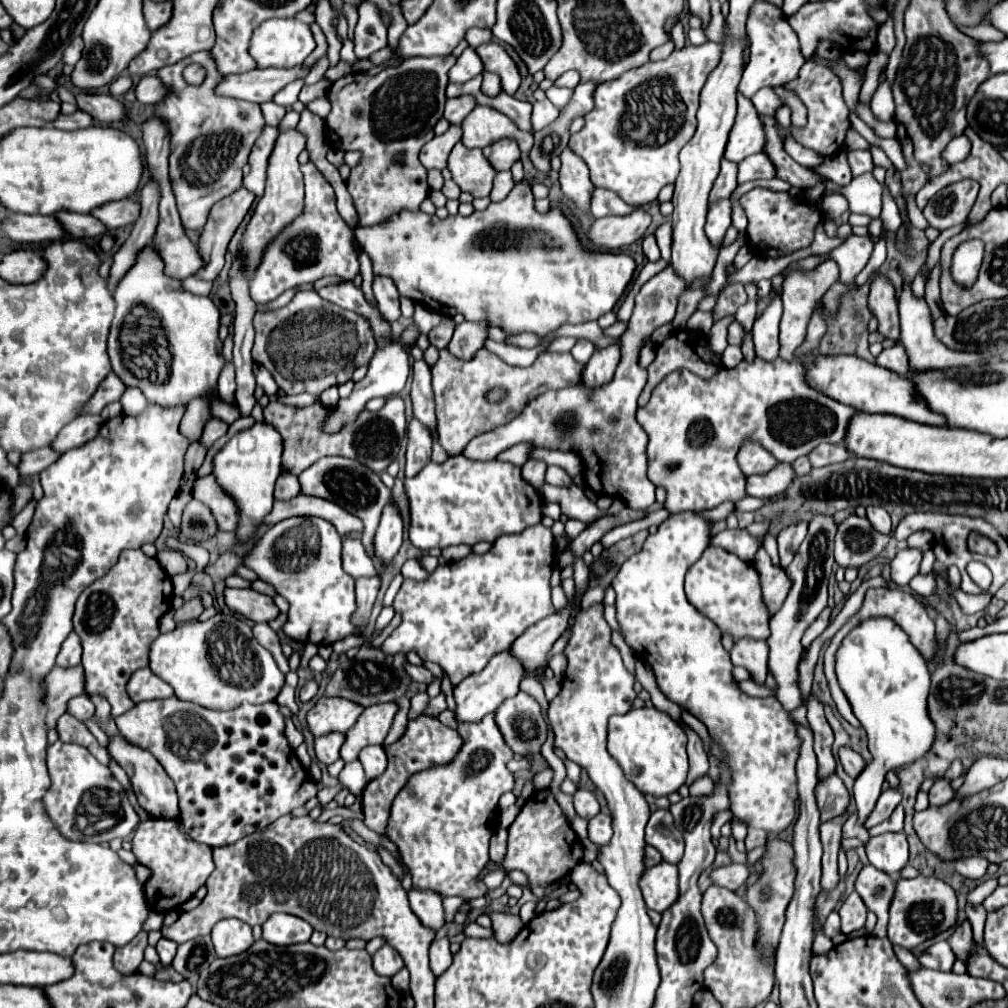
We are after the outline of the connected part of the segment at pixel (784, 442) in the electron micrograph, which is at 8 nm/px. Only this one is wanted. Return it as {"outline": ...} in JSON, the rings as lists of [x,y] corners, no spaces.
{"outline":[[[756,357],[752,363],[742,361],[734,369],[720,369],[710,379],[702,379],[688,369],[678,369],[662,379],[654,389],[650,403],[646,407],[638,407],[636,421],[648,435],[648,479],[656,487],[664,487],[664,507],[670,513],[704,511],[714,509],[724,501],[740,501],[746,497],[746,477],[736,460],[738,449],[744,443],[760,443],[784,463],[792,463],[798,457],[808,455],[820,443],[842,443],[842,437],[846,435],[846,421],[854,415],[854,409],[810,389],[804,375],[806,369],[798,361],[784,361],[782,357],[764,361]]]}

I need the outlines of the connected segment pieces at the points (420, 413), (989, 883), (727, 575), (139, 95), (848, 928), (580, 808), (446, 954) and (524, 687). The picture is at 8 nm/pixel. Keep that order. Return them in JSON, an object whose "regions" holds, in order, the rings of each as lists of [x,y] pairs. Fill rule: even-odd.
{"regions":[[[[414,361],[412,365],[414,371],[414,381],[412,381],[412,405],[414,405],[414,417],[422,421],[432,437],[436,439],[436,401],[434,401],[434,391],[432,391],[432,375],[430,367],[426,361]]],[[[996,877],[984,879],[976,889],[972,889],[972,891],[968,893],[968,901],[974,903],[974,905],[978,905],[978,903],[982,903],[996,887],[998,887],[998,879],[996,879]]],[[[708,545],[702,557],[688,569],[684,591],[688,601],[702,615],[714,621],[720,627],[720,631],[732,633],[734,639],[740,639],[746,635],[754,639],[770,637],[768,609],[762,601],[758,573],[750,563],[744,563],[742,559],[734,557],[734,553],[728,553],[722,547]]],[[[154,73],[150,75],[144,75],[136,85],[134,85],[134,93],[136,93],[136,99],[144,105],[152,105],[154,101],[160,101],[160,97],[164,95],[164,85],[162,81],[156,79]]],[[[854,891],[846,901],[844,905],[838,909],[840,913],[840,919],[842,919],[842,933],[844,935],[850,935],[852,931],[858,931],[860,927],[864,927],[866,923],[866,905],[860,901],[860,895]]],[[[578,789],[574,793],[574,809],[576,809],[576,813],[580,817],[590,819],[590,817],[594,817],[600,811],[600,805],[598,805],[598,801],[596,801],[596,797],[594,797],[592,791]]],[[[436,939],[430,947],[430,971],[434,977],[440,977],[452,963],[452,953],[450,953],[450,943],[448,939]]],[[[526,676],[520,683],[520,690],[531,694],[540,704],[542,712],[547,713],[549,702],[545,697],[544,689],[533,677]]]]}

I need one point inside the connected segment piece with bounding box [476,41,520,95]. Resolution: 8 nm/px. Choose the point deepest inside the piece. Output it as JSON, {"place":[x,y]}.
{"place":[496,60]}

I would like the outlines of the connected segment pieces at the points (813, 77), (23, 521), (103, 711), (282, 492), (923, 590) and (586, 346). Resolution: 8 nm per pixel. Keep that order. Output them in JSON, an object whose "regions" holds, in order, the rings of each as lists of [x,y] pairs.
{"regions":[[[[806,63],[802,65],[798,77],[794,81],[788,81],[784,85],[784,89],[788,91],[794,91],[800,101],[806,105],[808,109],[808,123],[804,129],[798,129],[798,127],[790,127],[790,129],[784,129],[782,125],[776,123],[778,127],[778,135],[780,139],[784,141],[786,135],[790,133],[800,145],[828,157],[828,155],[834,155],[838,151],[844,149],[844,139],[846,139],[846,131],[850,129],[850,121],[848,121],[848,107],[844,103],[843,88],[840,79],[826,67],[818,67],[814,63]]],[[[34,501],[30,503],[30,505],[26,505],[16,517],[14,517],[14,521],[12,521],[12,525],[14,525],[14,529],[16,529],[16,533],[26,533],[26,529],[28,529],[28,525],[30,525],[30,517],[32,517],[32,513],[34,513]]],[[[90,695],[90,701],[96,705],[96,717],[100,721],[106,721],[110,715],[110,703],[102,695]]],[[[282,475],[276,481],[276,497],[278,499],[286,499],[286,497],[296,497],[300,493],[300,481],[296,477],[286,477]]],[[[930,573],[930,575],[926,575],[926,577],[916,575],[916,577],[908,583],[908,587],[910,587],[910,591],[912,591],[912,593],[922,595],[922,597],[928,597],[928,595],[936,589],[934,579],[936,579],[936,575],[934,575],[934,573]]],[[[578,341],[574,345],[574,349],[572,349],[572,355],[574,355],[574,359],[578,363],[586,365],[590,361],[590,341]]]]}

